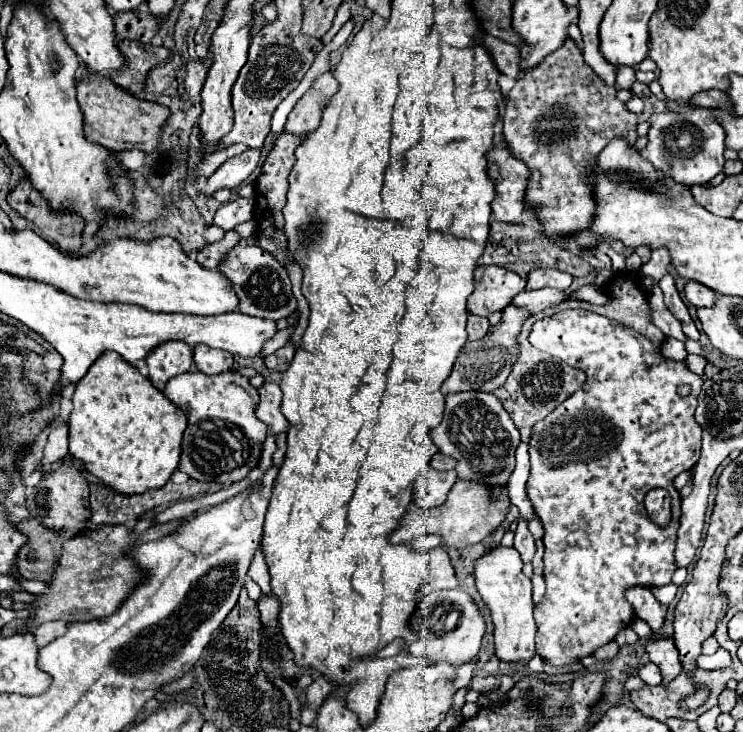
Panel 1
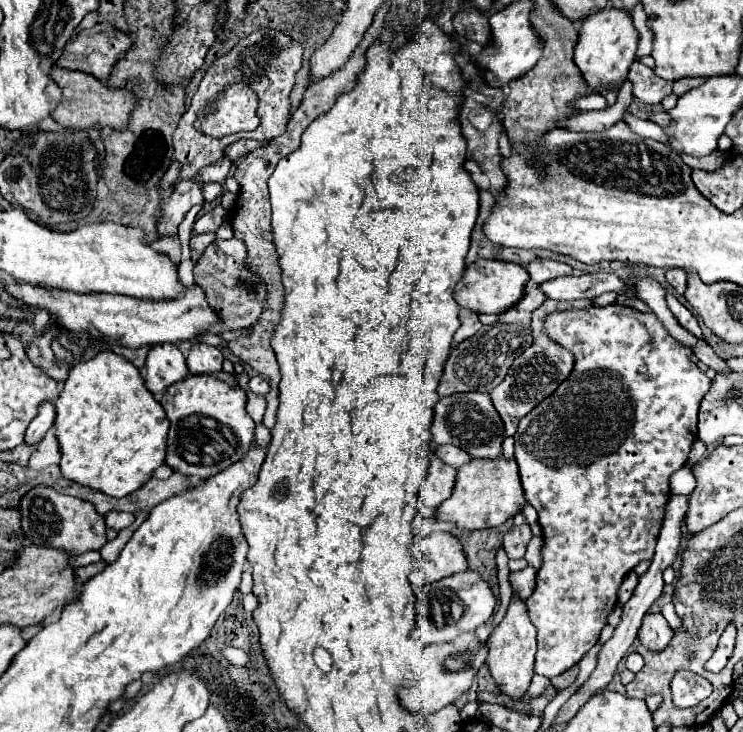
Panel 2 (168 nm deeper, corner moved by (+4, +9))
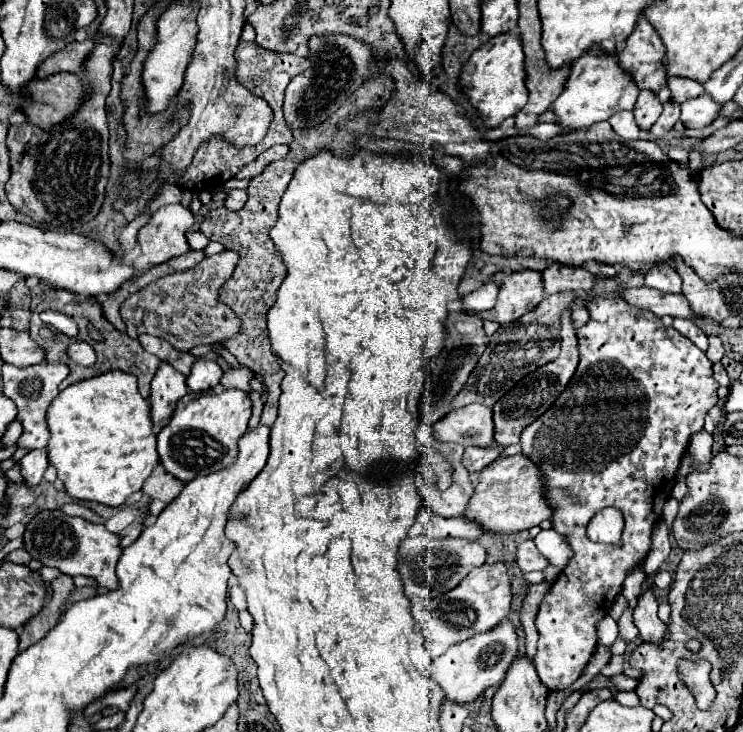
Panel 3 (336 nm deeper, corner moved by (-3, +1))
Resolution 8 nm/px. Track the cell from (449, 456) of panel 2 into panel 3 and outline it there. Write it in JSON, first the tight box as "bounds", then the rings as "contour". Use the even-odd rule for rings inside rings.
{"bounds":[462,446,502,472],"contour":[[[492,446],[492,448],[466,448],[464,456],[462,456],[462,466],[468,472],[480,472],[482,468],[486,468],[488,464],[492,464],[498,456],[502,454],[500,446]]]}

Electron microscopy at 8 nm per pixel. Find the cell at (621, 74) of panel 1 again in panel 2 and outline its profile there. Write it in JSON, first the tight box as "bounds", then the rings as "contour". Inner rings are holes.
{"bounds":[557,80,633,132],"contour":[[[627,80],[621,86],[621,92],[617,96],[617,104],[607,108],[607,110],[591,110],[591,112],[579,112],[575,116],[569,116],[561,122],[557,122],[559,128],[571,130],[573,132],[601,132],[611,128],[617,120],[623,118],[623,112],[627,110],[627,106],[631,104],[633,98],[633,90],[631,90],[631,82]]]}

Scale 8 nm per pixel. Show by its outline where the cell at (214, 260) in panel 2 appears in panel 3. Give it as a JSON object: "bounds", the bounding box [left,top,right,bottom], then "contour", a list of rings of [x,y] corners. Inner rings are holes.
{"bounds":[120,250,242,352],"contour":[[[224,250],[220,254],[206,256],[192,270],[164,276],[152,282],[150,286],[142,288],[140,292],[128,296],[128,300],[120,308],[122,320],[126,322],[126,332],[132,338],[138,338],[140,334],[164,338],[182,352],[200,344],[224,342],[240,334],[242,320],[234,314],[230,306],[218,300],[218,292],[224,282],[232,276],[238,258],[240,256],[234,250]]]}

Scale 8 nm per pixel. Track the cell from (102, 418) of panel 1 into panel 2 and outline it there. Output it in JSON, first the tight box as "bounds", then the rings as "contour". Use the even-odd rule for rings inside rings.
{"bounds":[55,352,169,498],"contour":[[[99,352],[95,358],[87,360],[87,362],[79,362],[77,366],[73,366],[69,370],[69,378],[67,382],[63,384],[63,390],[59,394],[59,398],[55,400],[55,438],[59,442],[59,448],[61,448],[61,474],[67,478],[67,480],[73,480],[81,486],[87,486],[87,488],[93,488],[93,490],[99,490],[103,494],[109,494],[113,498],[121,498],[121,496],[127,496],[131,492],[135,492],[137,488],[141,488],[153,474],[155,468],[159,468],[163,462],[165,462],[165,450],[167,450],[167,430],[169,430],[169,422],[165,418],[165,412],[161,408],[159,402],[155,402],[153,394],[149,390],[145,390],[145,384],[143,384],[143,378],[139,374],[139,370],[127,362],[123,356],[117,356],[113,352]]]}

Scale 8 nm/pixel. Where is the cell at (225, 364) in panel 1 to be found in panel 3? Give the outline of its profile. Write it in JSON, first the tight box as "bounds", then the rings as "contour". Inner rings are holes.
{"bounds":[186,358,224,392],"contour":[[[198,358],[192,366],[192,372],[190,372],[186,384],[192,392],[206,392],[206,390],[214,388],[216,384],[220,384],[222,374],[224,372],[218,366],[218,362],[208,360],[208,358]]]}

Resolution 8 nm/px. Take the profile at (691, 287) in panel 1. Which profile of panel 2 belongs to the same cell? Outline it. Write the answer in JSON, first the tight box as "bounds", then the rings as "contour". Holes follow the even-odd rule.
{"bounds":[665,268,687,294],"contour":[[[681,268],[667,270],[667,272],[665,272],[665,280],[667,280],[679,294],[683,294],[683,292],[685,292],[685,286],[687,286],[687,272],[681,270]]]}

